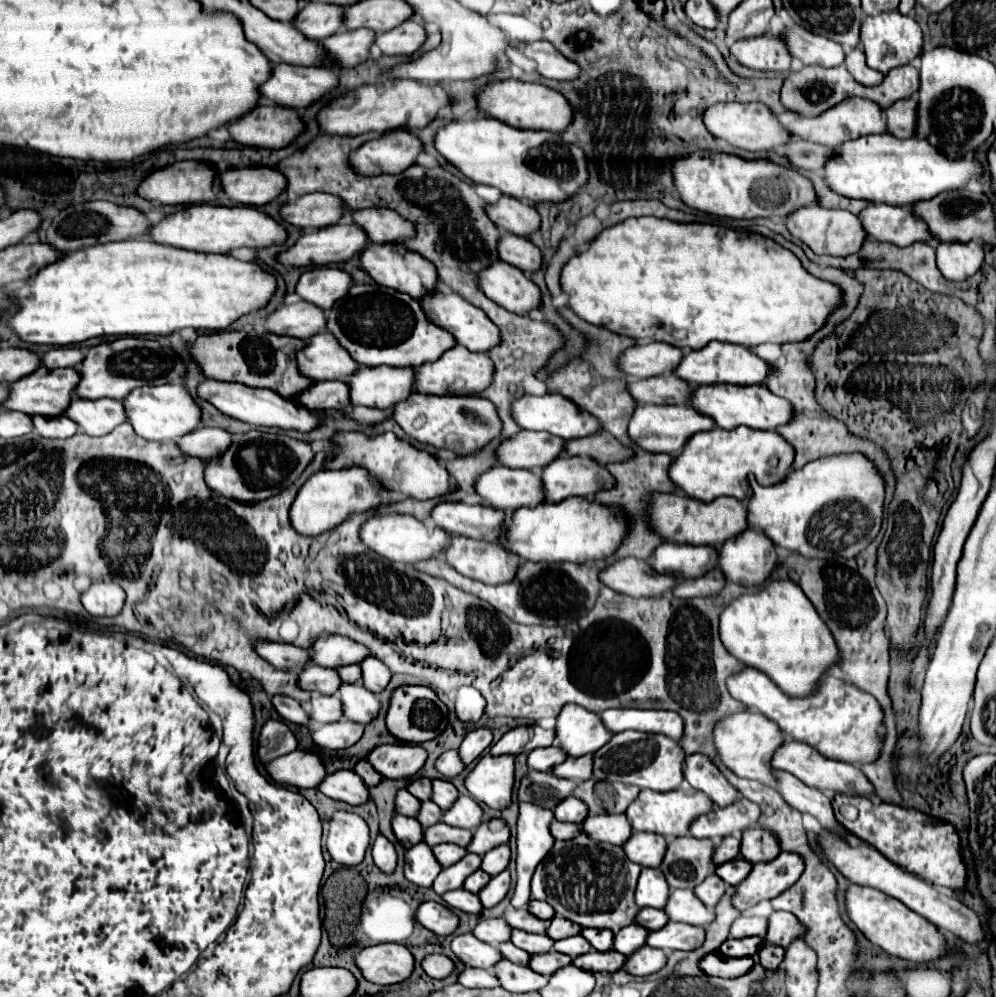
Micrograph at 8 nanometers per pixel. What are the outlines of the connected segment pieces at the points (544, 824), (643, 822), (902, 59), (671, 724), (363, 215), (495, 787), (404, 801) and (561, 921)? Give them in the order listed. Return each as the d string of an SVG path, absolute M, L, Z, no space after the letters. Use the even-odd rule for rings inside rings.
M520 804L518 816L518 858L516 872L518 882L512 896L514 908L526 908L530 902L530 880L534 868L540 860L550 852L554 838L550 836L550 824L554 820L554 812L548 808L538 808L536 804Z
M684 782L678 790L672 790L672 792L642 790L626 810L626 816L632 824L632 830L636 832L654 832L654 834L672 838L672 836L688 836L688 828L694 822L694 818L706 812L712 812L712 808L714 808L714 802L704 792L698 792Z
M898 10L884 12L878 16L866 16L862 22L862 46L866 52L866 62L870 68L888 74L896 66L904 66L922 52L924 34L916 20L902 16Z
M614 708L604 710L602 720L610 732L640 730L670 736L680 742L682 738L682 716L668 710L634 710L634 708Z
M366 208L354 212L354 222L366 228L374 244L404 242L414 236L414 224L390 208Z
M482 756L476 768L466 776L466 788L478 802L504 810L512 802L514 756Z
M398 790L398 796L396 796L396 812L402 814L402 816L412 816L416 818L418 816L418 808L420 808L420 800L410 796L410 792L406 790Z
M552 918L550 928L548 928L546 934L548 934L552 940L562 940L562 938L566 938L566 936L576 936L576 934L580 934L580 932L582 932L582 926L570 922L570 920L566 920L566 918Z

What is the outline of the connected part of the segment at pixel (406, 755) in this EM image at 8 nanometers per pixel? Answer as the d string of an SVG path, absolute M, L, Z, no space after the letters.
M402 742L378 746L368 756L372 766L384 778L392 778L392 780L416 776L422 770L426 758L428 758L428 752L422 746L402 744Z

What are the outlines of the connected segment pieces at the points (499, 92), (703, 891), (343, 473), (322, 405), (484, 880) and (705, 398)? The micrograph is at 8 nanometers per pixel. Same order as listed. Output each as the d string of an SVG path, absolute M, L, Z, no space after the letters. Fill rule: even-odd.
M518 80L492 82L478 92L478 104L482 112L488 112L492 118L498 118L514 128L564 132L572 120L572 112L570 112L570 104L566 104L566 96L544 84L528 84Z
M710 874L698 888L694 888L694 894L708 906L708 908L714 908L718 904L718 900L724 896L724 890L726 890L726 884L720 876L716 874Z
M350 466L342 470L320 470L306 480L294 500L290 508L292 526L304 536L320 536L322 532L334 530L334 526L342 524L342 520L356 512L366 512L388 504L380 496L382 490L384 486L360 466Z
M318 382L302 392L302 396L296 396L294 400L298 404L308 406L310 410L344 410L350 406L350 388L346 388L344 382Z
M476 870L472 876L468 876L466 878L466 882L464 882L464 888L468 890L468 892L472 892L472 894L478 894L488 882L490 882L490 874L486 874L484 870Z
M710 384L698 386L692 394L692 406L716 420L716 424L724 430L732 430L736 426L748 426L752 430L776 430L778 426L788 424L794 418L794 408L784 398L772 394L766 386L736 386L736 384Z

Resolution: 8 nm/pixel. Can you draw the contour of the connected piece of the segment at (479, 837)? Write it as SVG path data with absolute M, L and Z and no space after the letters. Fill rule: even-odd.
M494 818L488 822L482 822L472 838L472 842L468 844L468 852L476 852L476 854L486 854L488 850L500 846L500 844L508 844L510 840L510 828L502 818Z

